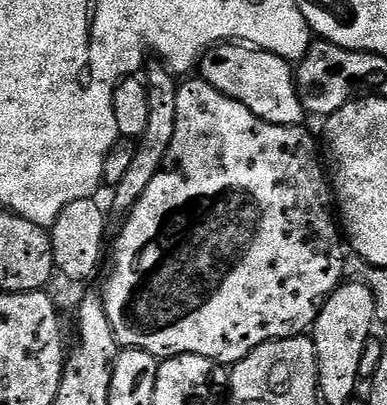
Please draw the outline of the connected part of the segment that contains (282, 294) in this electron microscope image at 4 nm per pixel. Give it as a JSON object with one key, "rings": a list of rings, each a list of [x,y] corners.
{"rings":[[[204,80],[196,81],[182,81],[178,85],[175,136],[171,139],[169,156],[161,171],[155,176],[155,180],[147,184],[147,192],[139,196],[129,217],[120,223],[121,231],[117,234],[117,243],[114,246],[112,243],[111,246],[113,271],[105,282],[103,297],[107,308],[107,320],[111,320],[111,328],[122,347],[130,350],[146,350],[148,354],[154,354],[159,360],[194,354],[210,358],[212,362],[232,364],[246,358],[252,350],[259,348],[264,342],[304,335],[319,316],[325,301],[337,291],[346,277],[347,250],[343,245],[343,231],[339,225],[338,215],[335,213],[335,199],[326,167],[323,165],[323,154],[319,149],[318,139],[316,142],[305,131],[304,125],[267,124],[267,120],[259,120],[259,116],[255,116],[251,108],[243,108],[239,100],[231,100],[231,96],[223,96],[223,92],[211,88],[211,84],[207,84]]]}

